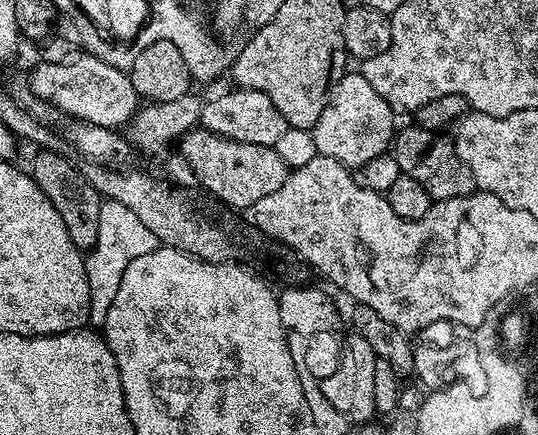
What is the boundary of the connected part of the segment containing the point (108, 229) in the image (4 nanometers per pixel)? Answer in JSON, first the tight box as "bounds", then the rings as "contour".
{"bounds":[86,200,160,328],"contour":[[[104,200],[100,212],[98,224],[97,243],[88,252],[86,275],[89,279],[90,295],[90,319],[89,323],[94,328],[102,328],[105,316],[109,313],[109,306],[117,295],[117,288],[121,283],[121,275],[125,267],[140,258],[141,255],[149,254],[160,246],[153,231],[142,223],[141,219],[134,214],[129,207],[122,206],[116,200]]]}

